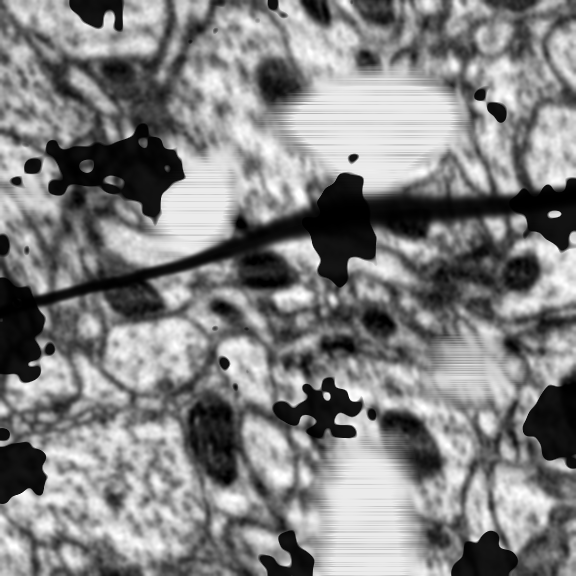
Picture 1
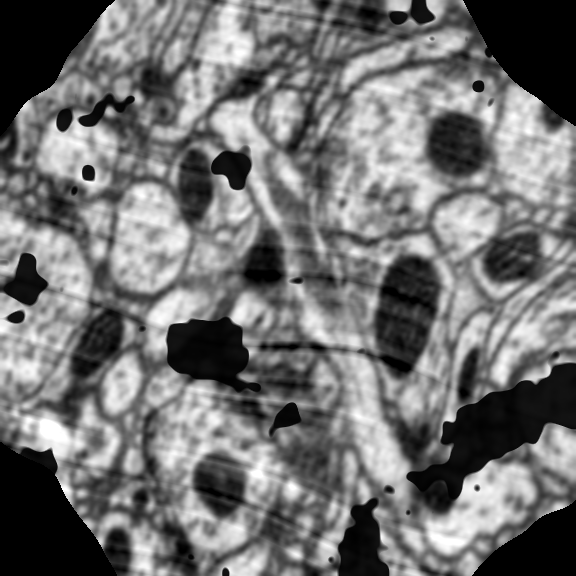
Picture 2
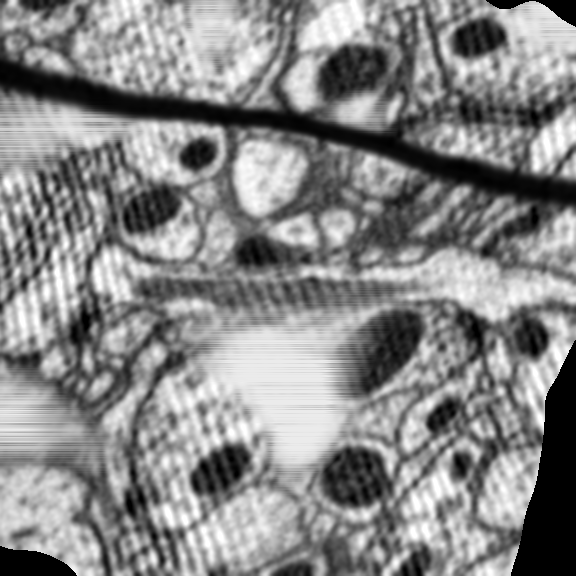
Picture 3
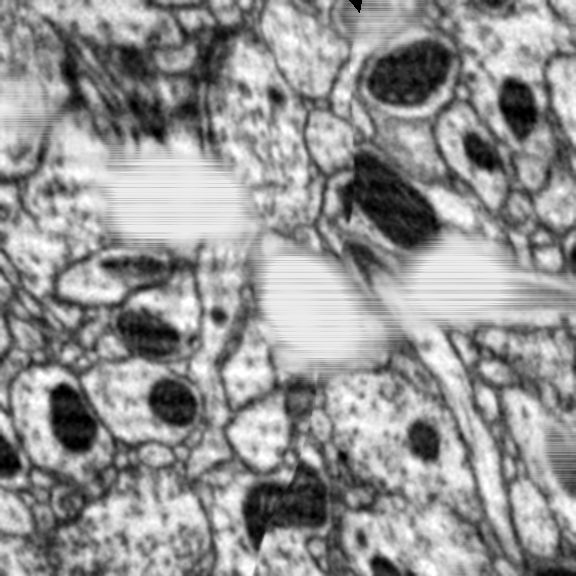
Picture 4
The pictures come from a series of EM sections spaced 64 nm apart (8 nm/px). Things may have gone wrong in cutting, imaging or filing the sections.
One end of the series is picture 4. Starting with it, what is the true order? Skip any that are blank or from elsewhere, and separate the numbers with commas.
4, 3, 2, 1

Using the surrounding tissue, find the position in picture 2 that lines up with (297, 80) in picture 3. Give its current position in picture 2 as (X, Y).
(73, 396)

